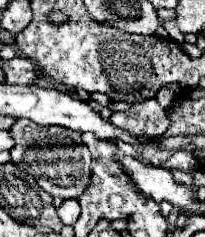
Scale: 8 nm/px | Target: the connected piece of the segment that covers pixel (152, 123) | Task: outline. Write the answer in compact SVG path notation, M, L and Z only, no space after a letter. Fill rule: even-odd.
M155 99L135 103L129 111L117 111L111 115L110 121L137 139L159 137L169 125L165 109Z

